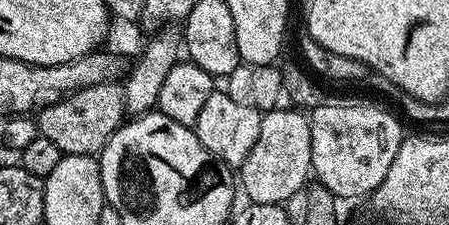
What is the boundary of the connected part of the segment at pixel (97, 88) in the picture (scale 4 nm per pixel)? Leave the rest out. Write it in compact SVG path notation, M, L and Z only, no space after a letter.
M106 81L97 83L93 87L85 87L49 107L38 110L39 117L38 136L53 139L54 145L64 155L89 155L95 157L102 154L105 143L124 124L128 116L123 86L119 81Z

